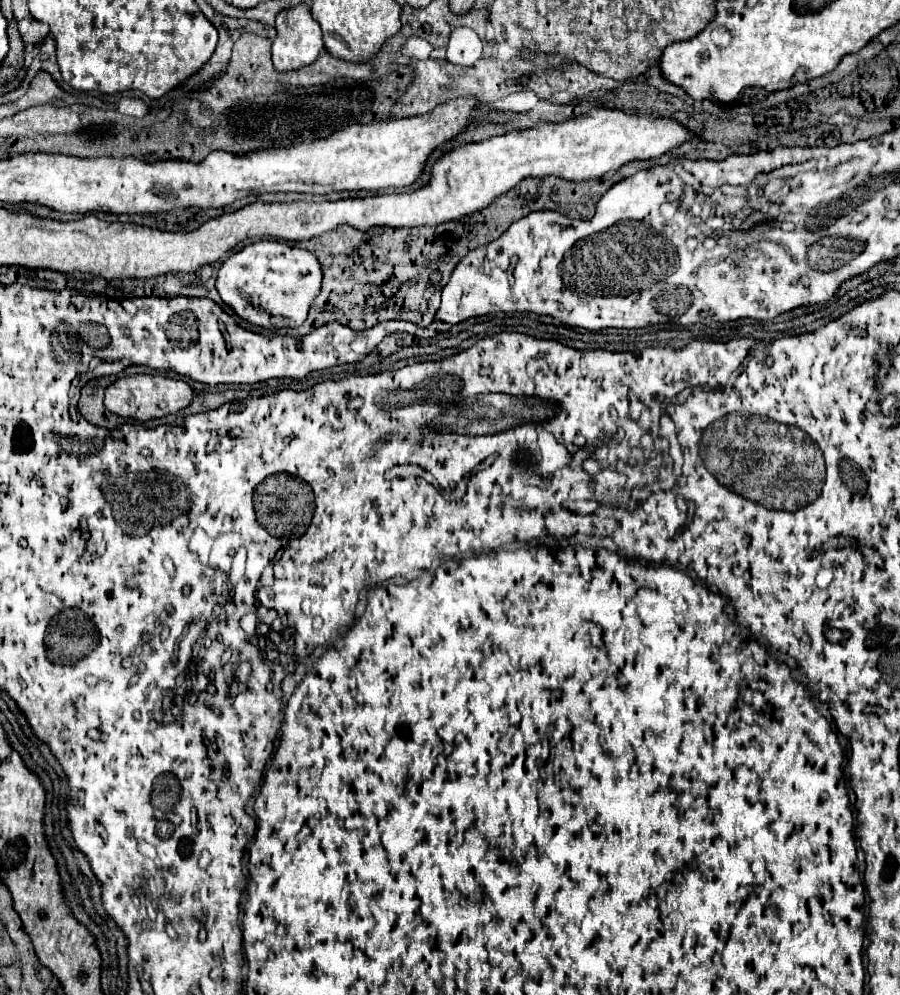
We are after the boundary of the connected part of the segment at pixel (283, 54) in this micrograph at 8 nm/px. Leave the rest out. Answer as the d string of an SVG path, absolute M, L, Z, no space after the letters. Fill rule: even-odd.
M308 3L278 13L276 31L278 37L272 45L272 61L278 71L310 65L324 49L320 25L314 21Z

